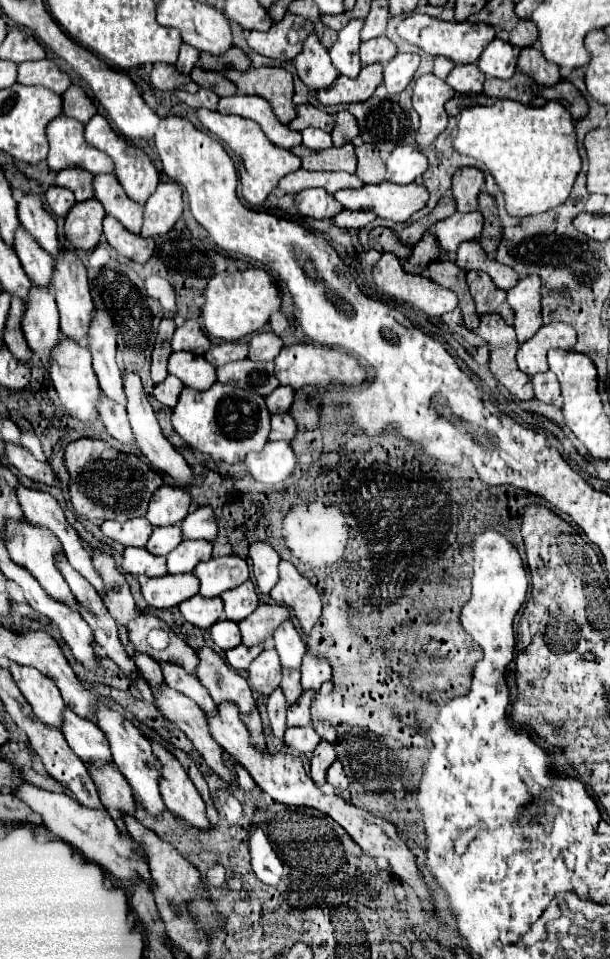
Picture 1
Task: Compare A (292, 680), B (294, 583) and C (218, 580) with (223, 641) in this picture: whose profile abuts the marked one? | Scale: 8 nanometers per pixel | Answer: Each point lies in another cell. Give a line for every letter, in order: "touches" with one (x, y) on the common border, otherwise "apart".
A: apart
B: apart
C: apart

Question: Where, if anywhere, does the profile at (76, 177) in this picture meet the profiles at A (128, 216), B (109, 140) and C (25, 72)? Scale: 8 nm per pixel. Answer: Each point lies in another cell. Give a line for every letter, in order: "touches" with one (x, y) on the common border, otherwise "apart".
A: touches (91, 186)
B: apart
C: apart

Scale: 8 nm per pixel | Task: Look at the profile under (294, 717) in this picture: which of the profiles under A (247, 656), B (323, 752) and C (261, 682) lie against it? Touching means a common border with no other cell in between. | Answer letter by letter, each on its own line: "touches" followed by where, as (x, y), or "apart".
A: apart
B: apart
C: apart

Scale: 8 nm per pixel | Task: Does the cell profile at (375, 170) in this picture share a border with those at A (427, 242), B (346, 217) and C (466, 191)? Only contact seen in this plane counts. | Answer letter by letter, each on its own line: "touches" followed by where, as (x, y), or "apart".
A: apart
B: apart
C: apart

